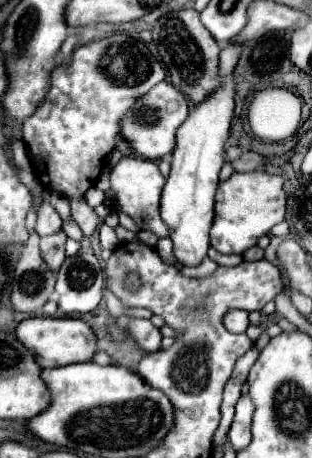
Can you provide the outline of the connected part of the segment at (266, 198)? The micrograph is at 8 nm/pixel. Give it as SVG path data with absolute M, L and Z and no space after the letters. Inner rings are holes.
M233 172L231 178L217 188L215 196L215 220L211 228L211 246L223 254L243 254L255 246L259 236L267 234L275 224L285 220L285 192L283 176L255 172Z

